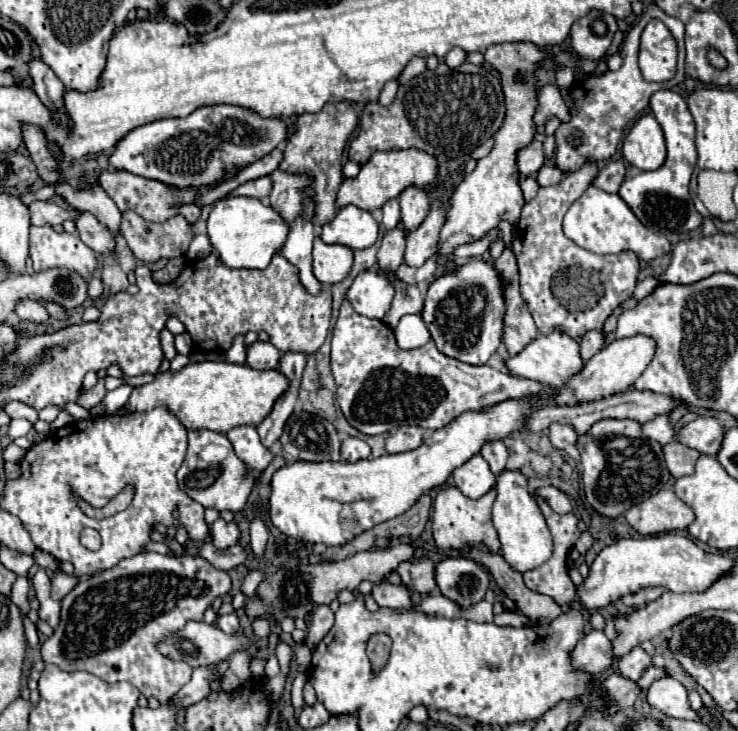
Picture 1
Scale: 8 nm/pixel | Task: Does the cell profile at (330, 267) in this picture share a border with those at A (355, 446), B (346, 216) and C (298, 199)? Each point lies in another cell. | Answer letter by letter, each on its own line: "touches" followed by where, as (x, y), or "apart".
A: apart
B: touches (334, 243)
C: touches (311, 264)

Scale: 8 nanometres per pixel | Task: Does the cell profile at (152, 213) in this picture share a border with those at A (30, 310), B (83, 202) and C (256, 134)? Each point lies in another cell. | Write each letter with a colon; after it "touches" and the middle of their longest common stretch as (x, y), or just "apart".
A: apart
B: touches (109, 196)
C: touches (157, 179)

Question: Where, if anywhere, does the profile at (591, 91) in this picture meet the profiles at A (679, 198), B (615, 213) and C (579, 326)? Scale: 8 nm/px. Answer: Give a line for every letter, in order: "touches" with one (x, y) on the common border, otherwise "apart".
A: touches (658, 91)
B: apart
C: touches (583, 164)

